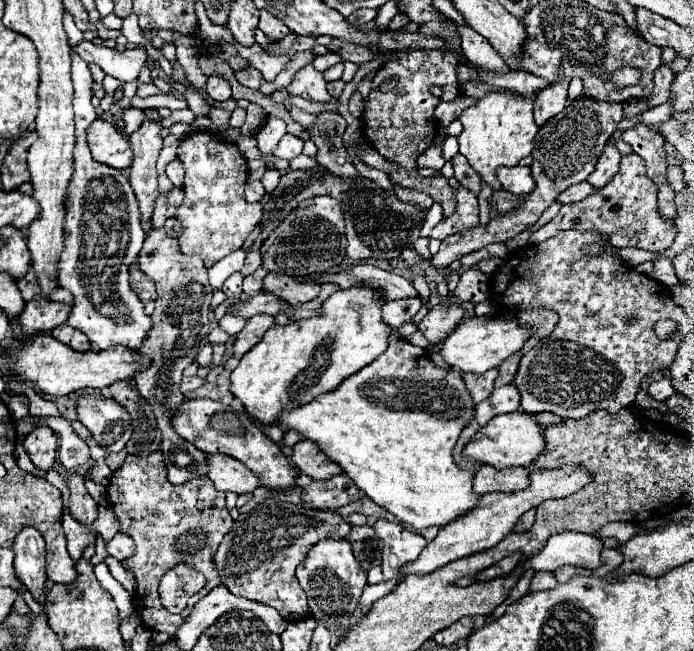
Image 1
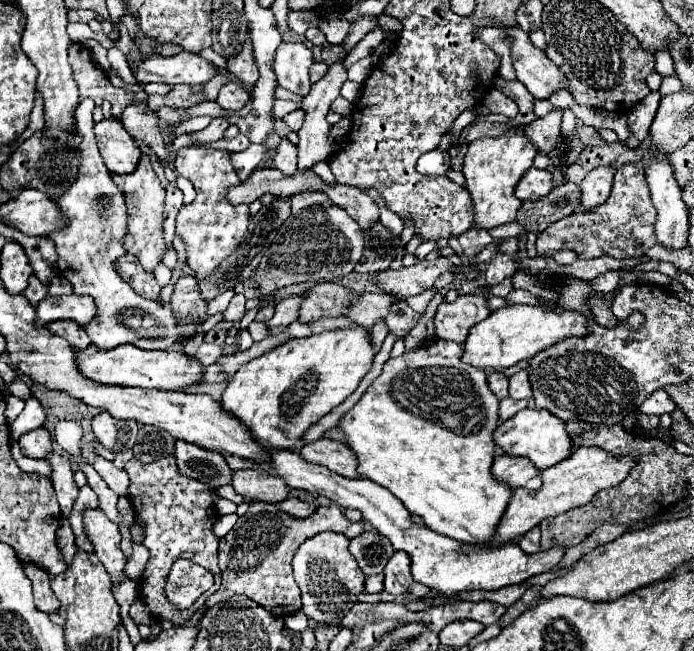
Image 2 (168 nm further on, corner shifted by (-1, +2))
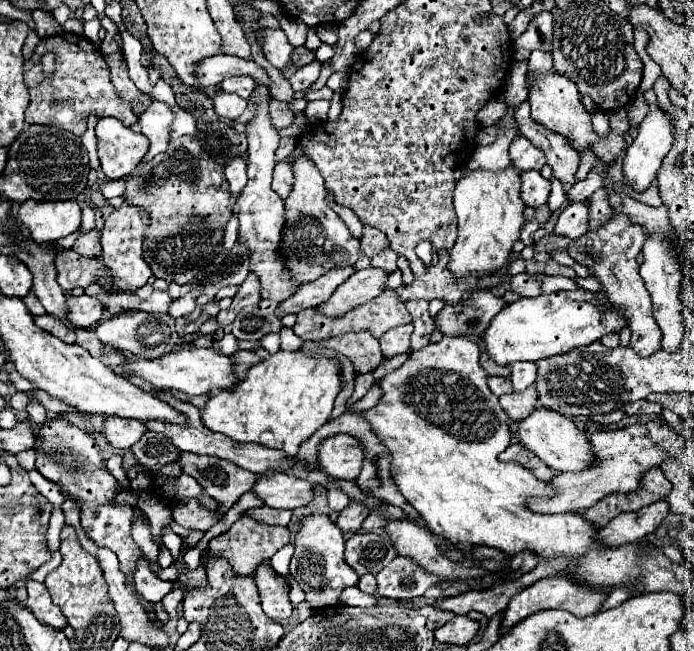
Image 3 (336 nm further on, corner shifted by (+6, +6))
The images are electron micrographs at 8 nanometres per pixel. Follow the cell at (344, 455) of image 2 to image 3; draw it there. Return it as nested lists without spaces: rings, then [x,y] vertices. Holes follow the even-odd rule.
[[[349,434],[331,436],[319,446],[321,468],[337,480],[357,480],[363,466],[363,458],[363,444]]]

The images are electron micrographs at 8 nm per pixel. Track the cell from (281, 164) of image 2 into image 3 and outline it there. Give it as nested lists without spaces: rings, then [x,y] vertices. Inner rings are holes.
[[[287,160],[283,162],[277,162],[275,166],[275,172],[273,172],[273,190],[279,194],[281,200],[285,200],[289,194],[291,194],[291,188],[293,188],[293,172],[291,172],[291,166]]]

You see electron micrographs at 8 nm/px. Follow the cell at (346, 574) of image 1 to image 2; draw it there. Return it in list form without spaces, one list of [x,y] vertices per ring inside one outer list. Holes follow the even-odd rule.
[[[320,532],[308,538],[298,548],[294,562],[292,562],[294,578],[302,590],[304,614],[328,626],[338,626],[342,618],[348,614],[348,610],[352,608],[352,604],[358,602],[358,596],[364,590],[366,576],[362,574],[356,560],[352,558],[348,544],[350,544],[350,538],[346,538],[344,534]]]

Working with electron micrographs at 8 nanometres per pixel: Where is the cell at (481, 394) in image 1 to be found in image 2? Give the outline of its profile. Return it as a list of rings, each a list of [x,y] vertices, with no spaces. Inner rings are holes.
[[[490,372],[488,374],[488,386],[494,392],[498,400],[504,400],[508,396],[508,378],[502,372]]]

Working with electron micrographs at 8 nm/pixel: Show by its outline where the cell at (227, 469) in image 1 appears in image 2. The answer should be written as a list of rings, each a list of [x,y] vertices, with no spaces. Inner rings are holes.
[[[258,468],[234,470],[232,488],[248,500],[280,502],[286,500],[288,496],[288,484],[282,478],[276,478],[266,470],[258,470]]]

